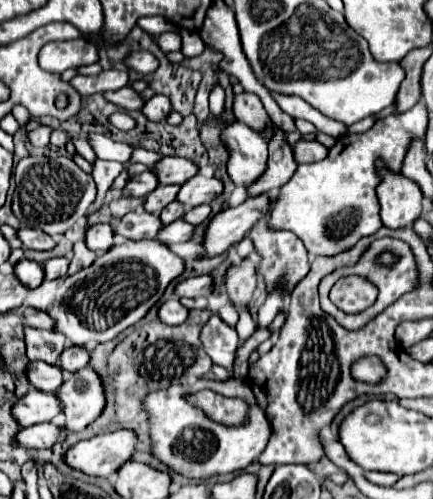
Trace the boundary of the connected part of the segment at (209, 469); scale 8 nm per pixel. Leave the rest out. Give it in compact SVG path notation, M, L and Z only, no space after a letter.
M229 377L227 381L215 381L215 379L199 379L193 387L183 385L171 385L169 389L159 389L143 399L143 411L149 419L149 437L151 437L151 453L165 463L173 473L183 475L187 479L203 481L215 475L227 475L235 471L243 471L249 463L253 463L269 441L269 425L263 417L263 411L259 407L249 409L247 423L241 427L223 427L199 413L193 405L187 405L183 401L183 393L187 391L199 391L199 389L211 389L215 393L227 395L227 397L243 397L253 405L253 393L247 385L247 381L239 381Z

